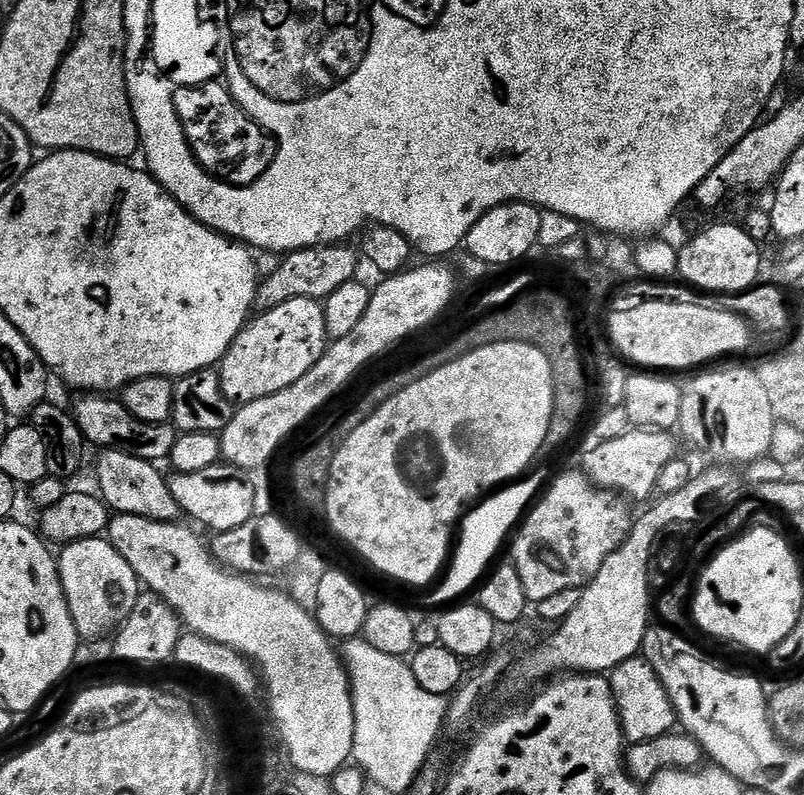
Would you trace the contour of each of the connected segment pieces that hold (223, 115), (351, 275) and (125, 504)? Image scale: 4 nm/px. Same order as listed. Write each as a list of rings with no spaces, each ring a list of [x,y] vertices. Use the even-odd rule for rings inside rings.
[[[221,81],[194,87],[179,85],[173,89],[172,101],[193,159],[215,179],[244,187],[261,177],[272,164],[276,156],[274,139],[237,106]]]
[[[347,243],[329,244],[318,248],[299,248],[297,252],[289,252],[284,260],[268,277],[259,281],[256,289],[256,308],[267,310],[286,302],[290,298],[310,298],[325,301],[338,286],[346,286],[346,282],[357,279],[356,267],[362,264],[361,257],[355,247]]]
[[[113,448],[101,451],[97,456],[100,456],[96,460],[98,492],[113,513],[125,512],[167,524],[181,519],[182,513],[178,502],[174,502],[174,494],[170,494],[168,480],[156,469],[159,467],[153,461],[134,458]]]

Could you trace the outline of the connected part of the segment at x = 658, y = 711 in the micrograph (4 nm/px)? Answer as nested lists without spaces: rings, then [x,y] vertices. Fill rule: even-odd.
[[[633,658],[622,662],[610,673],[612,682],[612,699],[620,715],[620,729],[628,744],[637,744],[664,736],[677,727],[676,711],[660,681],[660,673],[644,661]]]

